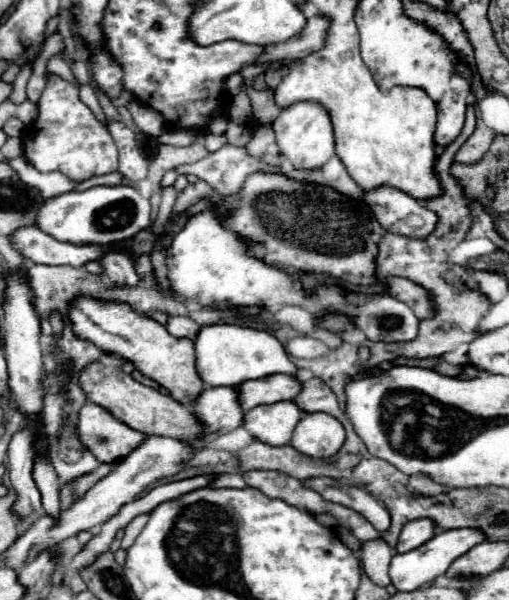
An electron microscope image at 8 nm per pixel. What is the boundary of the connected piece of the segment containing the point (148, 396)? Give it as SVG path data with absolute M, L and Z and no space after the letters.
M94 361L80 371L78 383L86 393L88 401L102 405L102 409L114 413L114 417L118 417L122 423L144 435L162 435L182 441L196 441L202 433L202 425L188 407L174 401L170 395L164 395L148 385L138 383L136 379L132 379L132 375L124 373L122 367L110 367L102 361Z

